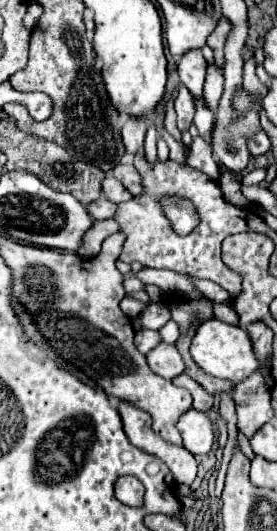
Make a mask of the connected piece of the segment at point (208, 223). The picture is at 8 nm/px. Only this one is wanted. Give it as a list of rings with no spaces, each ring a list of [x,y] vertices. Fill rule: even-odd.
[[[136,154],[134,166],[142,176],[142,222],[140,222],[140,234],[134,232],[134,242],[126,242],[126,248],[120,254],[122,262],[140,262],[148,268],[166,268],[176,270],[184,274],[192,274],[196,278],[206,278],[216,284],[220,284],[228,294],[228,306],[234,306],[234,300],[240,294],[240,276],[226,268],[226,264],[220,260],[220,246],[222,240],[230,234],[238,234],[250,228],[250,212],[244,208],[238,208],[224,200],[222,190],[218,182],[208,180],[202,172],[196,172],[190,166],[176,164],[172,160],[168,162],[156,162],[154,166],[144,160],[142,154]],[[162,196],[190,196],[190,202],[194,204],[200,224],[188,234],[180,236],[172,230],[172,222],[164,214],[164,206],[160,204]]]

